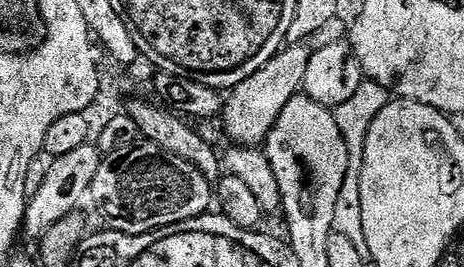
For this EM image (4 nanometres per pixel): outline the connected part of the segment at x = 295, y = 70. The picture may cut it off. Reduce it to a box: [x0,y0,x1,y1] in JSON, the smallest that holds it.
[219,43,311,146]

